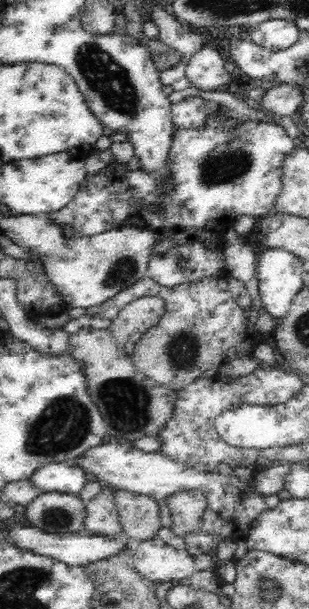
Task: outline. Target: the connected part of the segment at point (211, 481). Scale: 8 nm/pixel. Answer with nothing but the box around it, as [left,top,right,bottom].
[75,442,279,577]

